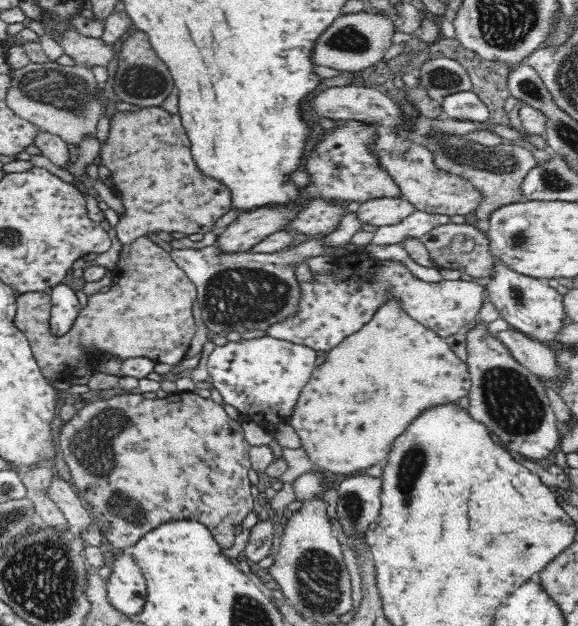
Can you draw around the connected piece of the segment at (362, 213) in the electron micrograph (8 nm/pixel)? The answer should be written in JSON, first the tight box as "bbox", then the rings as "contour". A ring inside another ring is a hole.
{"bbox":[355,198,416,228],"contour":[[[379,198],[361,202],[355,215],[361,224],[379,228],[399,224],[403,219],[411,216],[413,211],[416,211],[416,208],[405,198]]]}

